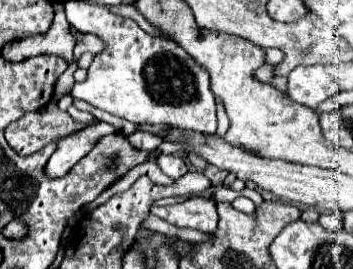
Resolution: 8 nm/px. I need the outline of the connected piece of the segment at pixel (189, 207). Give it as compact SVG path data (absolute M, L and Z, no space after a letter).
M192 197L176 205L168 205L162 209L154 209L154 215L160 219L178 225L178 227L192 227L200 231L214 231L218 225L216 201L204 197Z

